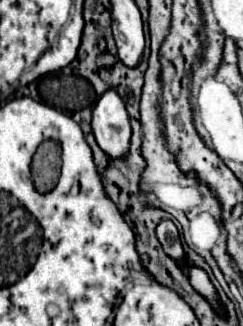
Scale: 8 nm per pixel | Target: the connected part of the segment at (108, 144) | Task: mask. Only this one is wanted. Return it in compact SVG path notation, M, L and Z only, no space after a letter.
M107 91L93 109L93 135L109 157L125 157L131 145L131 125L117 91Z

